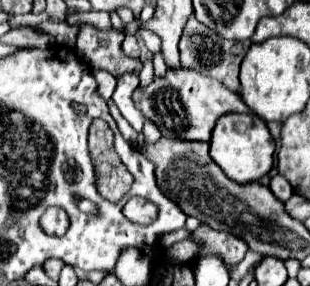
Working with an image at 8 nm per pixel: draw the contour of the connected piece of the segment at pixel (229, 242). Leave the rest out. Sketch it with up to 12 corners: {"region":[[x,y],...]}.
{"region":[[201,224],[193,234],[199,256],[219,256],[227,268],[243,260],[247,244]]}

